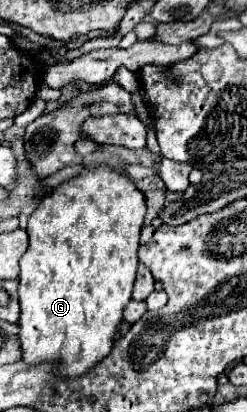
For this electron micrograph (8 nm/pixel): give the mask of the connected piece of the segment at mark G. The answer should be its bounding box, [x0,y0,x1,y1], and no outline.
[20,166,146,376]

